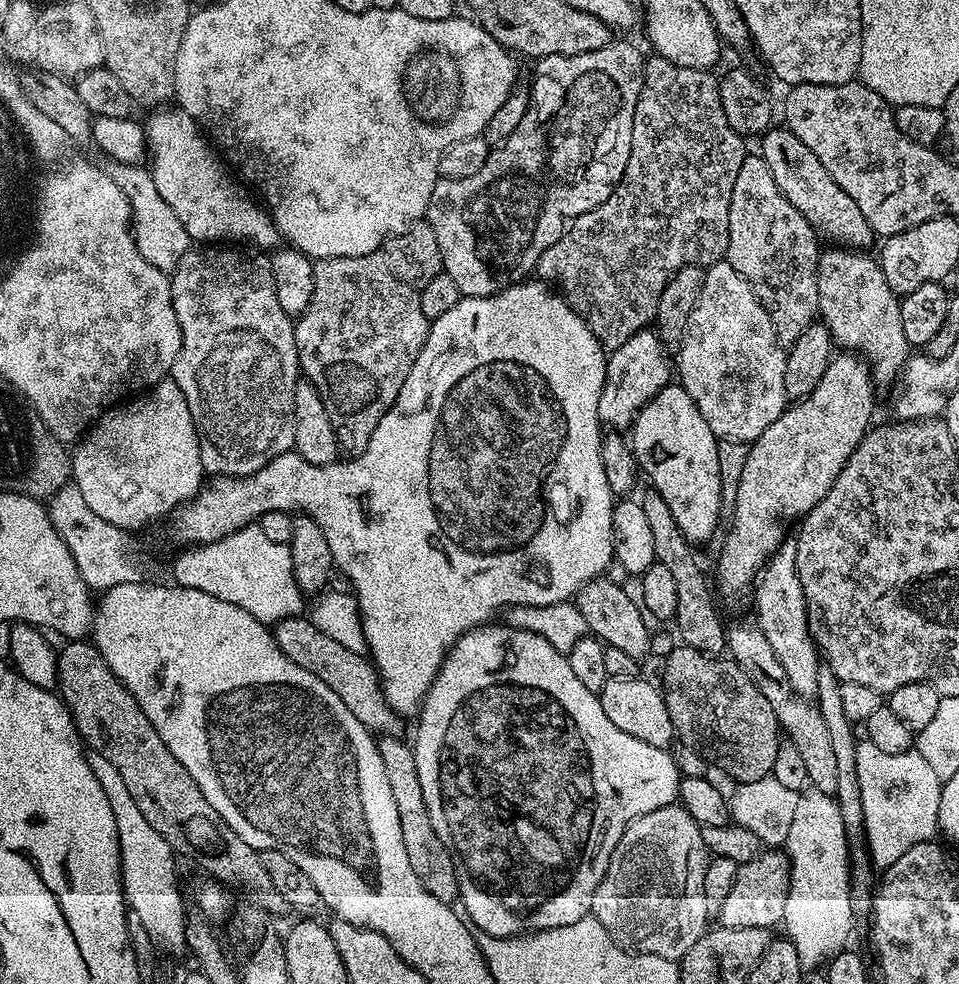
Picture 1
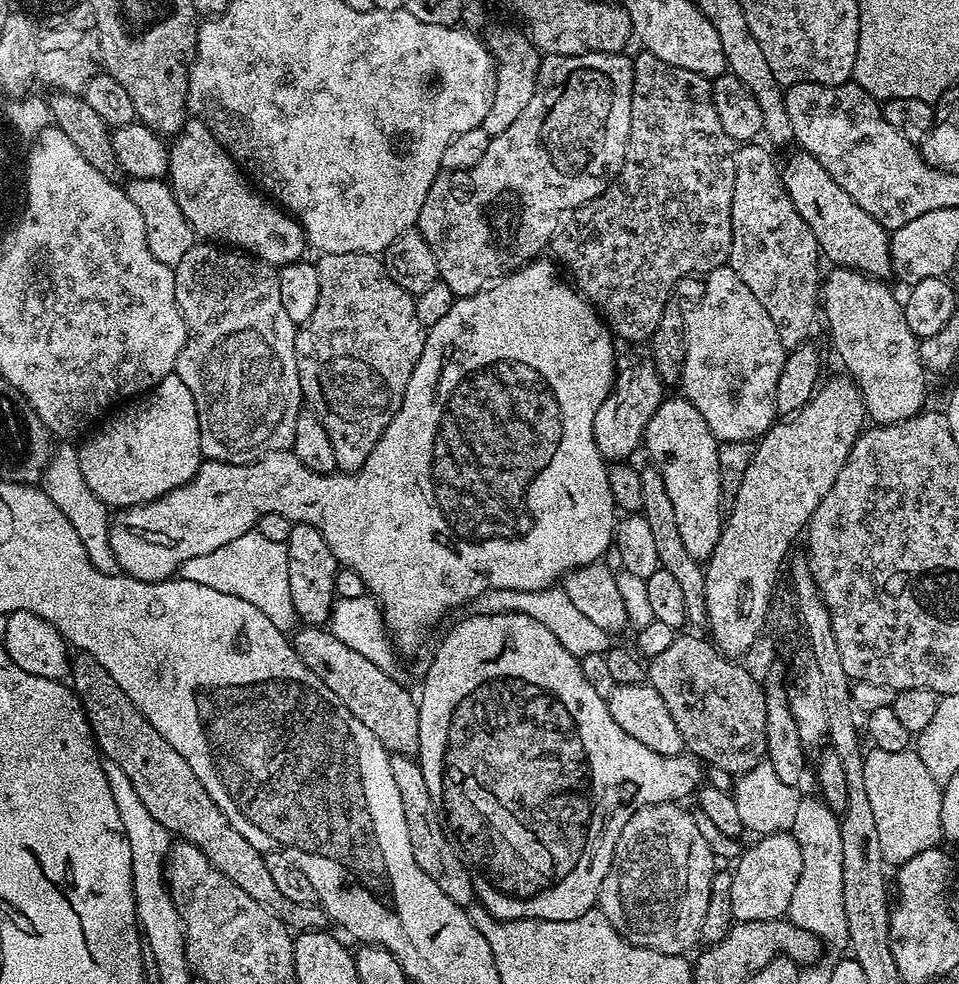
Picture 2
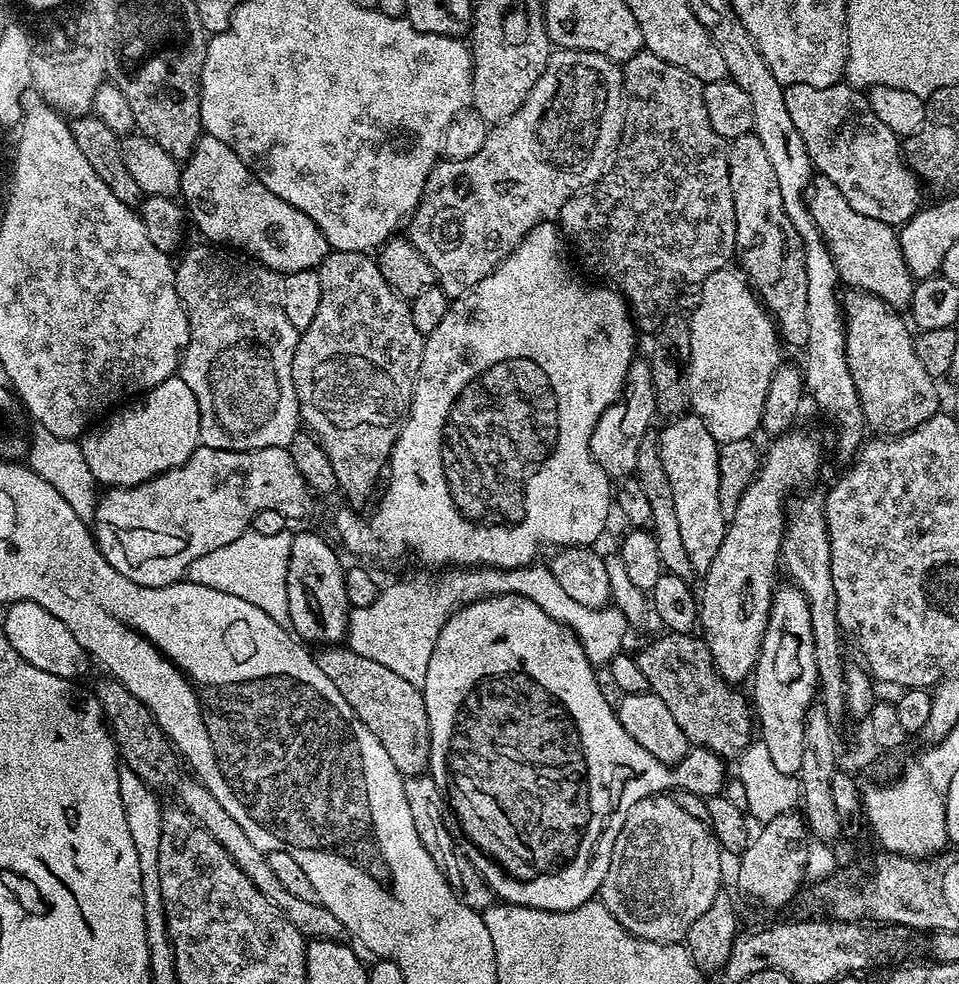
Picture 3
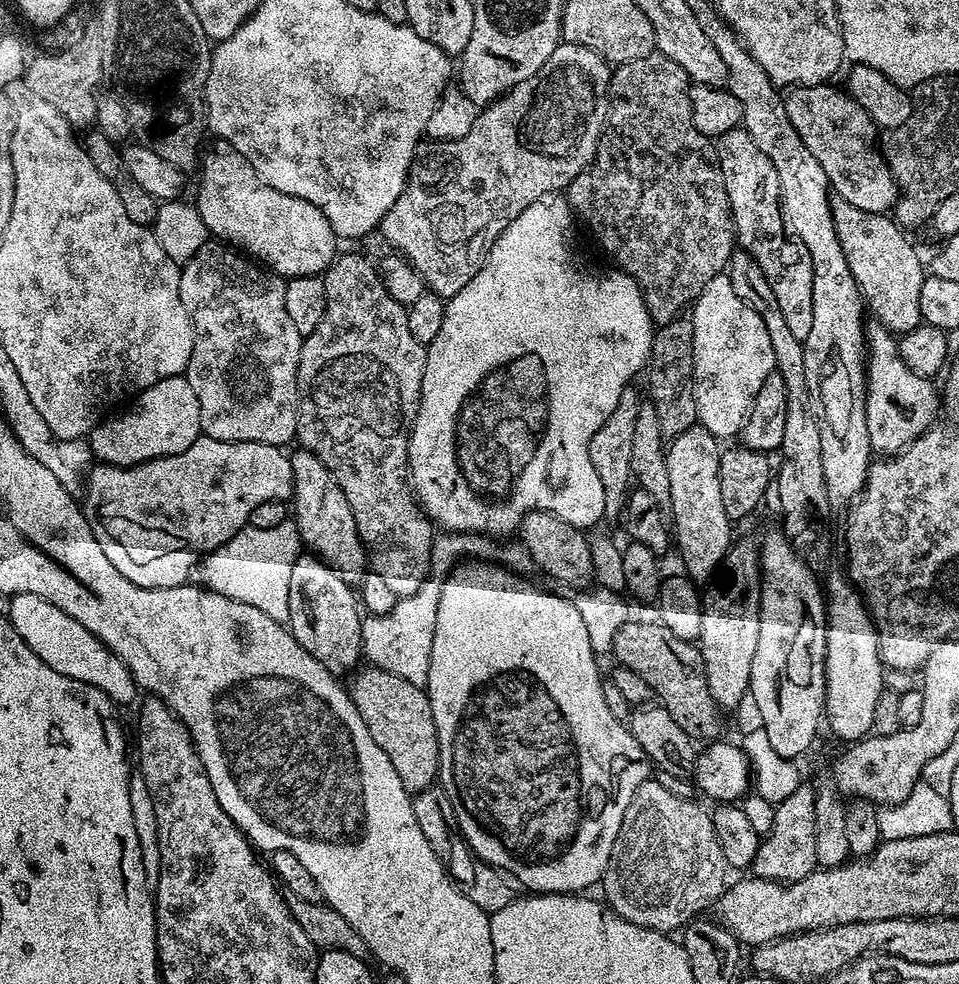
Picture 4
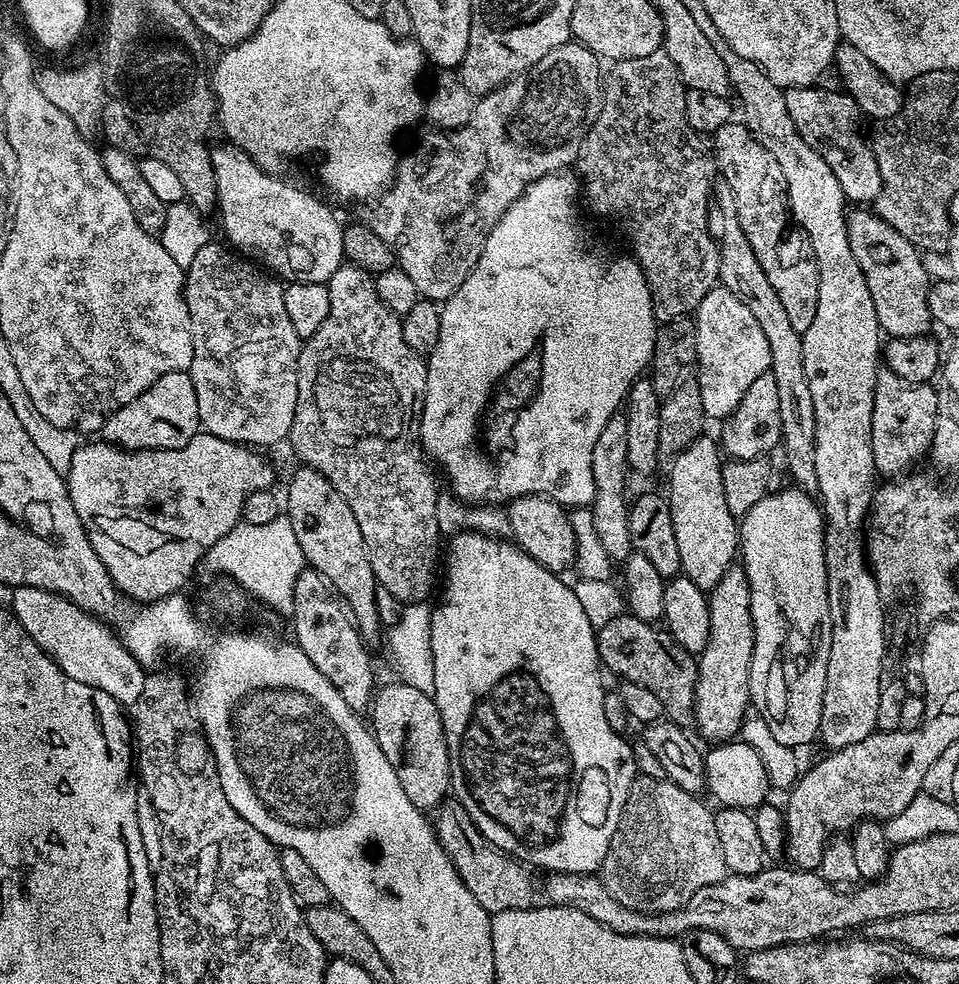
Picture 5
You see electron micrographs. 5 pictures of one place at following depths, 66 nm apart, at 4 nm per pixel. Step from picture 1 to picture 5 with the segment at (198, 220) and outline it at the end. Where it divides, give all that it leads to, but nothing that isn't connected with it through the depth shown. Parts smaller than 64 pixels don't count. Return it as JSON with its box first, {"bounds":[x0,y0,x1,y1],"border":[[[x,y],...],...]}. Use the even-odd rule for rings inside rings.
{"bounds":[211,142,346,284],"border":[[[224,142],[221,148],[213,147],[211,153],[217,176],[218,213],[220,224],[228,235],[227,243],[237,253],[247,254],[253,261],[259,262],[281,281],[327,284],[334,270],[338,270],[346,260],[343,252],[344,228],[339,218],[306,189],[287,184],[280,180],[284,178],[279,175],[263,172],[236,144]]]}

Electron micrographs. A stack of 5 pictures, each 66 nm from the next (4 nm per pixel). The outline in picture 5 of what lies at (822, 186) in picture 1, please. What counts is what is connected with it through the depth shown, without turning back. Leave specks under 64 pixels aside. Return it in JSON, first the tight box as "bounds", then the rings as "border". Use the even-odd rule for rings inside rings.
{"bounds":[847,206,934,337],"border":[[[856,206],[847,213],[847,217],[850,246],[854,250],[854,258],[858,258],[858,266],[862,266],[866,286],[870,286],[870,298],[874,298],[874,310],[881,329],[889,337],[929,335],[934,328],[928,301],[930,277],[924,268],[921,249],[902,238],[902,234],[898,234],[898,230],[877,216],[875,211]]]}

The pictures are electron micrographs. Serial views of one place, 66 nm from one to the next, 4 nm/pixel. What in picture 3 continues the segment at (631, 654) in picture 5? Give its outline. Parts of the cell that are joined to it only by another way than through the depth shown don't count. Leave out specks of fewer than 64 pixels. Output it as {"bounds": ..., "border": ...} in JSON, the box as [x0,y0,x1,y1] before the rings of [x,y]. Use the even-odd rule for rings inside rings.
{"bounds":[635,632,754,758],"border":[[[668,632],[657,640],[652,640],[641,652],[635,653],[638,666],[642,666],[642,674],[646,678],[649,689],[670,709],[670,715],[682,734],[686,734],[689,745],[705,748],[725,758],[739,757],[740,753],[754,740],[754,712],[749,701],[733,685],[726,683],[718,674],[712,661],[707,644],[699,635],[687,632]]]}

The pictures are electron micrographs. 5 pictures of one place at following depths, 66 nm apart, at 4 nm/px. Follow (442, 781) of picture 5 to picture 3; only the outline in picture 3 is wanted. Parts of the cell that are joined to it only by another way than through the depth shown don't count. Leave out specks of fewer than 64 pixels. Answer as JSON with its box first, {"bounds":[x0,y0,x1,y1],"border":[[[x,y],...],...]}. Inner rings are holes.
{"bounds":[314,646,430,776],"border":[[[324,646],[315,653],[314,659],[318,670],[338,686],[338,694],[350,702],[350,710],[358,714],[358,718],[368,727],[370,734],[382,742],[386,754],[390,754],[390,762],[400,771],[401,776],[419,776],[428,767],[428,755],[430,754],[430,738],[428,737],[428,719],[426,718],[426,702],[421,689],[406,682],[401,675],[394,674],[387,666],[382,666],[373,659],[362,658],[354,650],[347,646]]]}

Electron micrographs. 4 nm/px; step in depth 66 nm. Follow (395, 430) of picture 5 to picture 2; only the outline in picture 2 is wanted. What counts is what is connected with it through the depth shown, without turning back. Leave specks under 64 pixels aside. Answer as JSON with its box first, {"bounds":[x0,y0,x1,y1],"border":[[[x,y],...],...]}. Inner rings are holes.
{"bounds":[296,252,426,472],"border":[[[326,252],[319,259],[315,261],[318,270],[318,310],[310,314],[296,334],[300,394],[318,422],[326,426],[326,434],[330,434],[337,469],[356,472],[370,458],[386,426],[402,406],[410,374],[414,374],[414,366],[420,361],[424,349],[426,330],[422,322],[418,322],[415,299],[402,290],[402,286],[398,286],[390,274],[386,274],[386,266],[379,255],[371,252]]]}

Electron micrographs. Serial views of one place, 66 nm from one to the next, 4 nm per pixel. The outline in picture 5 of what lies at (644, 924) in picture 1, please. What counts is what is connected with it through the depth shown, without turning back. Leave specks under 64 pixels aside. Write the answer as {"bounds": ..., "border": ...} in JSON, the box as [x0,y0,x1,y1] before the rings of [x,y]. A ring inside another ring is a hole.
{"bounds":[602,775,726,912],"border":[[[637,775],[602,869],[606,890],[622,906],[639,912],[678,910],[695,892],[724,879],[726,869],[718,830],[714,830],[714,812],[700,799],[669,779]]]}

